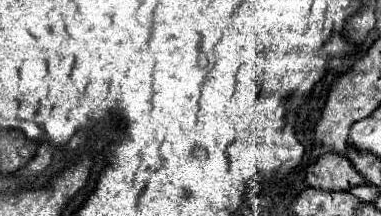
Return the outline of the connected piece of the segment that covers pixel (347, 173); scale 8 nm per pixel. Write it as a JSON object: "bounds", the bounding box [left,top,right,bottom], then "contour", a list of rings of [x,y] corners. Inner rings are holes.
{"bounds":[303,153,365,191],"contour":[[[323,153],[315,163],[307,167],[303,181],[305,185],[323,191],[349,191],[351,187],[365,185],[363,175],[353,169],[347,157],[337,153]]]}

